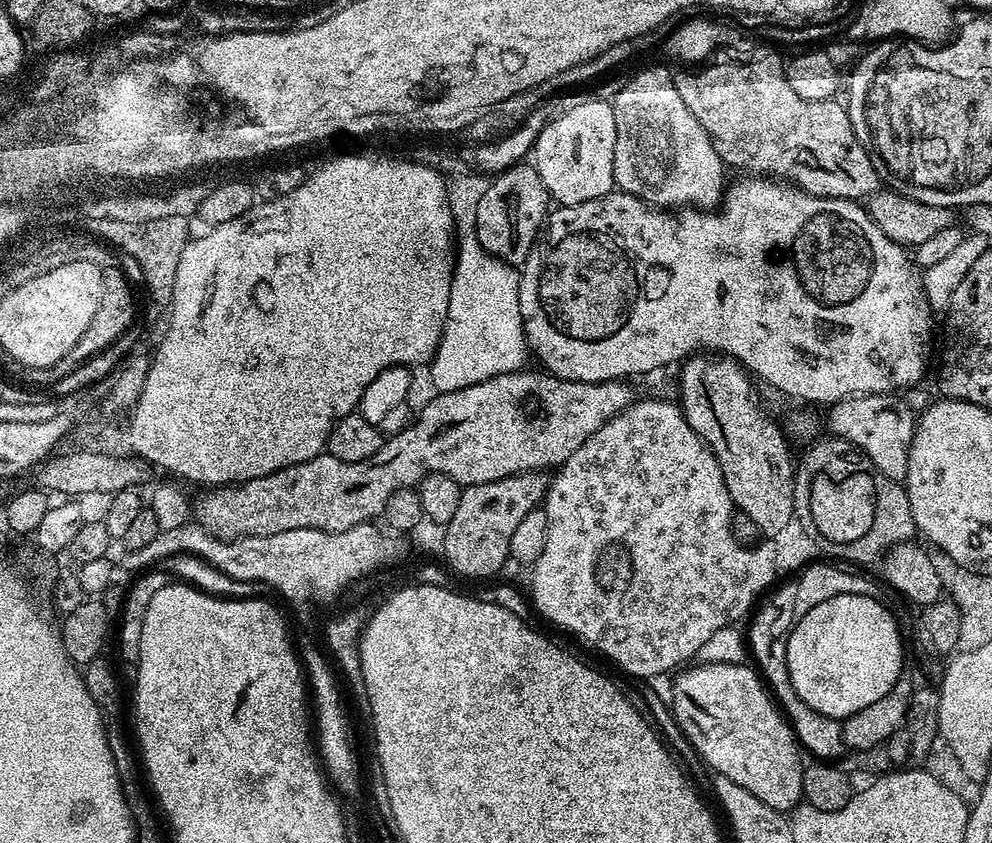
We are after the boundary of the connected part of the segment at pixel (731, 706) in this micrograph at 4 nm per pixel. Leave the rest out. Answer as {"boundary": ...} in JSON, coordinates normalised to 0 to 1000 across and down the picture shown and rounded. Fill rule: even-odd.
{"boundary":[[[702,785],[680,802],[675,843],[707,903],[713,910],[715,906],[722,921],[744,928],[748,937],[756,937],[760,947],[772,951],[780,962],[797,964],[810,949],[808,923],[813,906],[806,903],[808,887],[802,870],[780,834],[763,794],[753,786]]]}

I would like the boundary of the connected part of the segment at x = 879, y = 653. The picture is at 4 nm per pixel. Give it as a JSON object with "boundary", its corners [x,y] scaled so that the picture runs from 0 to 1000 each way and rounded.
{"boundary":[[[846,705],[821,719],[795,751],[795,807],[804,827],[818,841],[831,845],[831,835],[879,835],[912,796],[907,745],[898,724],[885,713],[883,707]]]}

